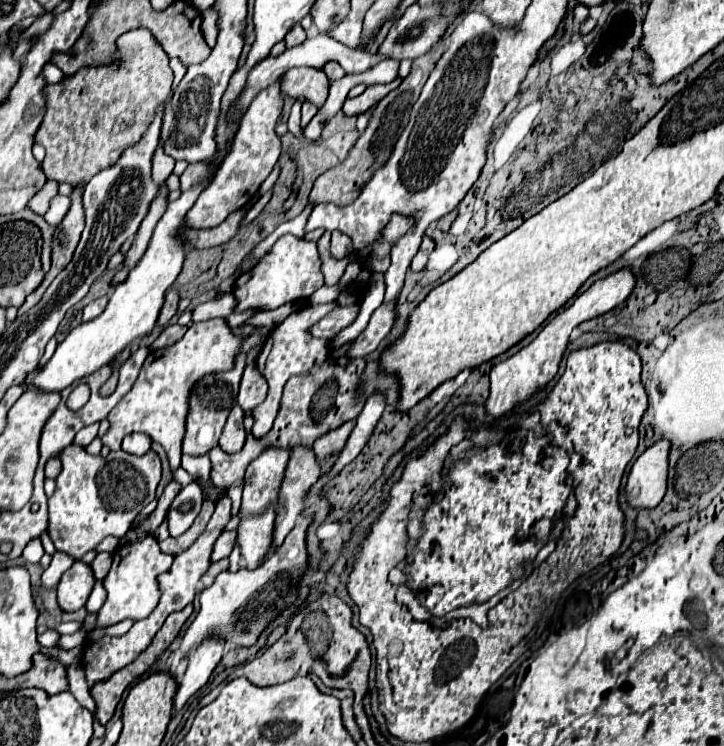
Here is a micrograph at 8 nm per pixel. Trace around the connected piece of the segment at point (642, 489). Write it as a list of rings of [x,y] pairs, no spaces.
[[[660,440],[632,464],[626,480],[626,500],[630,508],[656,508],[666,494],[670,442]]]

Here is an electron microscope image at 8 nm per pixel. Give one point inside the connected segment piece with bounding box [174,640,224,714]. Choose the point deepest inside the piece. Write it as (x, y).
(202, 663)

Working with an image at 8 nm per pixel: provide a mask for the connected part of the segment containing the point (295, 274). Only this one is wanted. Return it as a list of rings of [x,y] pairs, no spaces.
[[[286,234],[274,244],[274,248],[252,270],[248,270],[236,280],[234,296],[238,298],[238,312],[246,308],[272,310],[286,302],[310,298],[322,286],[324,286],[324,274],[320,270],[316,242],[308,242],[304,238]]]

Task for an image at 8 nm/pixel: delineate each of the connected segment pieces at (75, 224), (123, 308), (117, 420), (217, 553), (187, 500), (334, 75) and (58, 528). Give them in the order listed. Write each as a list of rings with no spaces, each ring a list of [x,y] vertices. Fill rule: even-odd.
[[[76,186],[74,194],[72,194],[72,206],[66,214],[66,218],[58,224],[56,234],[54,234],[54,242],[52,242],[52,268],[46,274],[42,286],[38,286],[38,290],[34,290],[34,294],[30,294],[26,298],[26,302],[22,304],[22,308],[18,310],[18,316],[22,316],[24,312],[28,312],[32,306],[36,306],[42,298],[42,294],[46,292],[46,288],[50,286],[50,282],[58,276],[58,272],[62,268],[66,268],[66,264],[72,260],[72,254],[76,250],[76,244],[80,240],[80,234],[84,230],[84,210],[82,210],[82,194],[80,194],[80,186]]]
[[[206,184],[194,186],[192,190],[184,192],[178,200],[168,204],[164,216],[158,220],[158,224],[154,228],[154,234],[152,234],[146,254],[128,272],[128,278],[114,288],[104,312],[98,318],[94,318],[90,322],[82,322],[76,328],[72,328],[68,332],[68,336],[58,344],[58,348],[50,360],[42,368],[34,368],[32,372],[26,374],[26,378],[22,382],[24,386],[40,390],[40,392],[62,392],[76,380],[90,376],[103,365],[114,360],[132,342],[142,340],[144,336],[148,336],[152,332],[158,312],[162,308],[162,302],[164,302],[164,294],[172,286],[176,276],[180,274],[184,254],[186,254],[186,244],[180,236],[156,234],[156,232],[176,232],[178,228],[182,228],[184,214],[194,206],[194,202],[204,186]]]
[[[212,318],[206,322],[192,324],[184,338],[178,340],[174,346],[150,352],[132,390],[108,414],[110,430],[102,438],[102,444],[110,450],[116,450],[126,434],[144,432],[154,442],[162,444],[162,448],[168,454],[170,468],[176,470],[180,466],[182,438],[186,432],[186,414],[190,408],[190,394],[194,386],[208,374],[232,370],[244,340],[244,336],[236,336],[230,330],[224,318]]]
[[[226,530],[220,534],[216,546],[214,546],[214,554],[212,554],[212,562],[220,560],[220,558],[228,558],[230,552],[234,550],[236,546],[236,538],[238,538],[238,532],[236,530]]]
[[[198,484],[184,486],[178,496],[174,498],[170,510],[168,510],[168,528],[170,536],[184,534],[196,520],[200,508],[202,508],[202,488]]]
[[[330,61],[325,65],[324,72],[326,73],[330,82],[340,79],[346,75],[344,69],[334,61]]]
[[[72,444],[62,450],[60,460],[62,472],[56,478],[56,492],[48,500],[48,534],[56,550],[68,552],[76,560],[94,550],[106,536],[120,538],[120,534],[126,534],[142,508],[156,498],[162,466],[154,450],[144,456],[118,450],[102,458],[90,456],[82,446]]]

